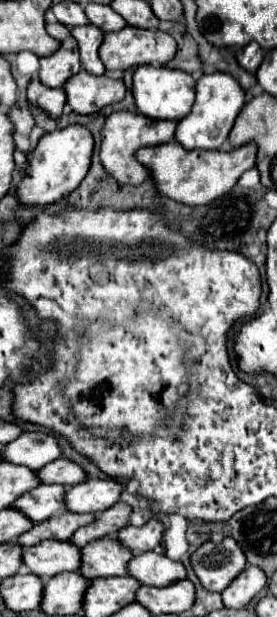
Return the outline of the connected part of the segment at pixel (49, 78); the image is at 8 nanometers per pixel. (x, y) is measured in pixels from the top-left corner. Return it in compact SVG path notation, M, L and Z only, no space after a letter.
M60 22L46 26L48 34L60 42L60 48L40 58L40 80L48 88L62 88L64 82L80 72L80 58L78 58L78 46L74 42L74 36L70 34L70 28L62 26Z

